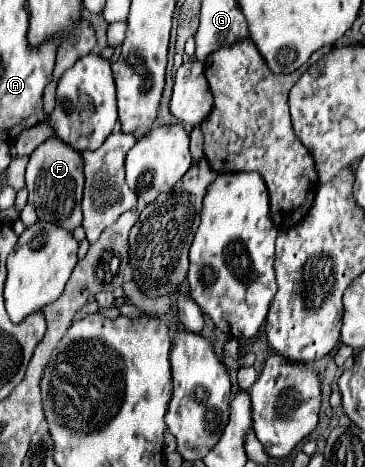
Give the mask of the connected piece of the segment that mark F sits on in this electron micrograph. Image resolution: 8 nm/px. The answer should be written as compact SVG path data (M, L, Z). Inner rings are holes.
M56 136L42 142L32 154L26 166L26 188L28 188L28 202L36 208L38 218L62 226L66 230L74 230L82 222L82 190L84 190L84 160L80 152L70 148L68 144L60 142ZM70 192L74 196L74 208L70 212Z

